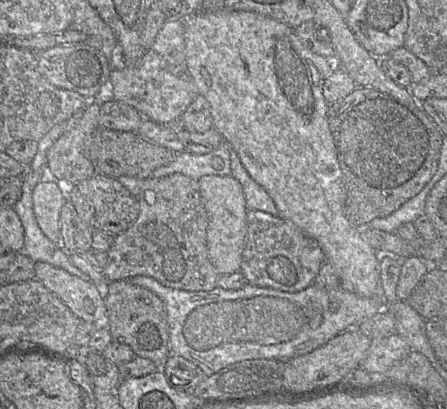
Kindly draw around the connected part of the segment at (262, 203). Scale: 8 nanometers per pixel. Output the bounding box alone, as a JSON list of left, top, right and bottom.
[226,142,279,217]

